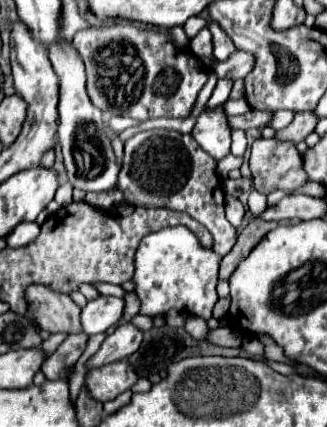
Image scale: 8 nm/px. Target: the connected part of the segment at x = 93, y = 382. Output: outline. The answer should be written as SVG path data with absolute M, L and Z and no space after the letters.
M118 361L106 367L98 367L86 373L86 391L94 401L106 403L138 381L138 375L128 361Z

